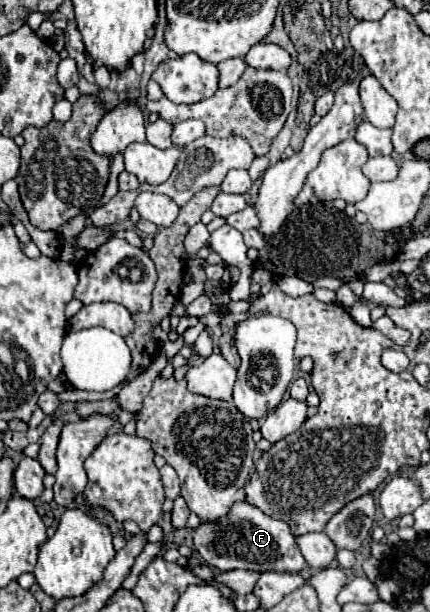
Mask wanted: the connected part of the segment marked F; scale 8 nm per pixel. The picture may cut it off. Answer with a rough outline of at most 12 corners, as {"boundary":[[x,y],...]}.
{"boundary":[[236,503],[194,531],[220,571],[300,573],[288,523]]}

